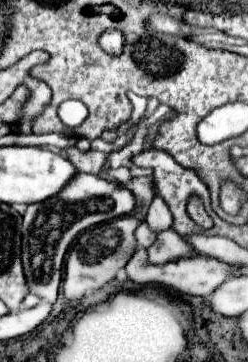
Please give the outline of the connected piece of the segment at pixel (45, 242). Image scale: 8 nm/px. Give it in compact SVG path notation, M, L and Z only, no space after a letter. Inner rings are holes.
M79 172L67 190L63 194L57 194L55 198L49 198L47 202L37 202L27 206L27 212L23 214L23 268L27 274L27 284L33 294L47 302L57 300L59 282L61 282L61 264L65 258L65 252L73 238L87 230L89 226L95 226L105 220L119 218L123 214L119 212L133 212L135 210L135 196L131 190L127 190L123 184L109 182L101 176L83 174Z

